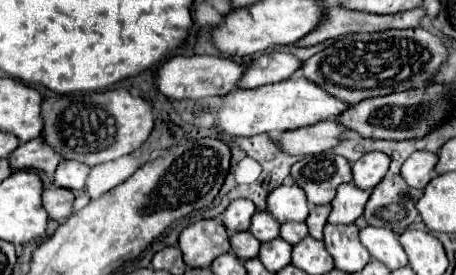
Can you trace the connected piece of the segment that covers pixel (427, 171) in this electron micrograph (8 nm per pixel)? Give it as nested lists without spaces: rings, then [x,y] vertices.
[[[414,152],[404,164],[402,164],[402,178],[412,188],[426,188],[426,184],[434,176],[434,166],[438,162],[436,154],[430,152]]]

